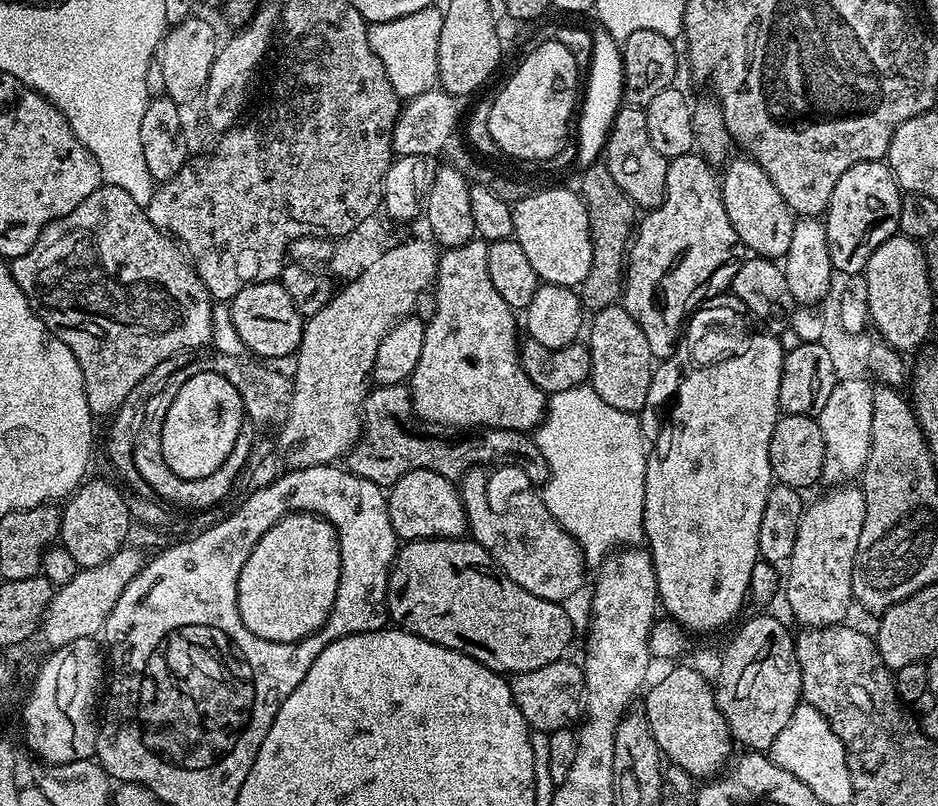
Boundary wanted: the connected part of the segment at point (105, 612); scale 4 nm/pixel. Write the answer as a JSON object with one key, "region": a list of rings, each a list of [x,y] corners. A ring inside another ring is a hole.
{"region":[[[132,547],[120,548],[118,554],[102,562],[102,566],[81,568],[68,584],[61,584],[53,591],[52,601],[44,611],[44,619],[38,629],[39,635],[44,635],[45,642],[49,644],[49,649],[55,650],[76,640],[96,638],[103,633],[106,618],[110,618],[110,610],[114,610],[114,602],[122,598],[122,590],[130,586],[146,563],[146,556]]]}

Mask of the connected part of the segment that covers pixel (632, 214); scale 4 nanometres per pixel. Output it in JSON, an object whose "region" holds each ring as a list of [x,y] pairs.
{"region":[[[607,163],[590,164],[583,171],[584,177],[580,180],[578,191],[588,208],[588,221],[592,231],[592,269],[582,285],[582,303],[585,309],[599,310],[621,299],[622,265],[630,247],[630,237],[638,220],[638,212],[632,201],[620,191],[618,182],[614,182]]]}

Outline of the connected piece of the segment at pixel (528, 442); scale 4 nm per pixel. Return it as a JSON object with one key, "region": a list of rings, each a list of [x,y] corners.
{"region":[[[407,383],[373,387],[364,400],[360,439],[348,451],[346,457],[348,471],[375,484],[391,486],[398,482],[398,478],[410,474],[410,470],[434,470],[434,474],[442,474],[446,479],[456,482],[470,468],[495,464],[502,465],[511,462],[531,478],[533,485],[543,486],[548,480],[546,462],[538,450],[535,439],[527,432],[506,430],[505,428],[482,428],[479,430],[464,430],[459,434],[452,434],[456,436],[447,436],[444,433],[447,431],[428,430],[432,432],[424,432],[423,427],[425,428],[425,425],[412,408],[412,394]]]}

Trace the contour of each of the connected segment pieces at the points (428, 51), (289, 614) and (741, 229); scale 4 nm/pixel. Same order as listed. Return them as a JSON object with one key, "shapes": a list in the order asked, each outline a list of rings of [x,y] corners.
{"shapes":[[[[433,6],[402,18],[394,18],[390,22],[369,23],[368,41],[374,54],[378,54],[378,62],[386,66],[386,78],[390,78],[390,86],[394,86],[397,96],[409,100],[437,87],[440,79],[438,34],[442,34],[443,21],[443,11]]],[[[309,512],[284,516],[259,539],[239,574],[243,624],[267,641],[296,643],[323,626],[337,597],[340,576],[340,543],[332,524]]],[[[740,154],[737,160],[732,158],[724,164],[720,197],[726,206],[726,218],[730,218],[730,226],[734,226],[734,234],[738,234],[740,243],[749,253],[774,261],[787,257],[790,238],[796,225],[794,213],[782,198],[782,194],[778,194],[778,186],[770,182],[770,178],[756,160]]]]}

